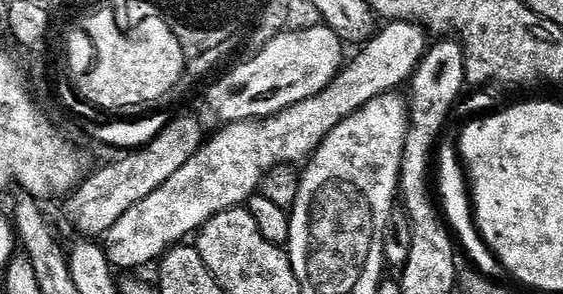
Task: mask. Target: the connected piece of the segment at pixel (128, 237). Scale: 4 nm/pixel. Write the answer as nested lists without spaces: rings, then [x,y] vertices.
[[[393,21],[384,24],[375,35],[358,50],[355,61],[348,60],[340,73],[329,82],[317,95],[297,103],[293,107],[278,113],[273,117],[265,117],[258,121],[236,121],[226,124],[223,131],[215,138],[208,140],[177,171],[170,179],[165,179],[153,195],[141,199],[141,203],[126,206],[120,212],[117,223],[105,234],[107,257],[116,270],[139,271],[142,265],[158,262],[168,249],[180,244],[187,236],[203,228],[209,219],[227,209],[238,209],[246,206],[250,197],[256,196],[260,181],[270,169],[277,164],[303,163],[318,149],[319,144],[326,139],[333,127],[337,127],[349,115],[353,115],[365,103],[377,99],[383,93],[398,90],[398,85],[406,86],[412,74],[418,68],[420,61],[429,48],[428,30],[415,21]]]

